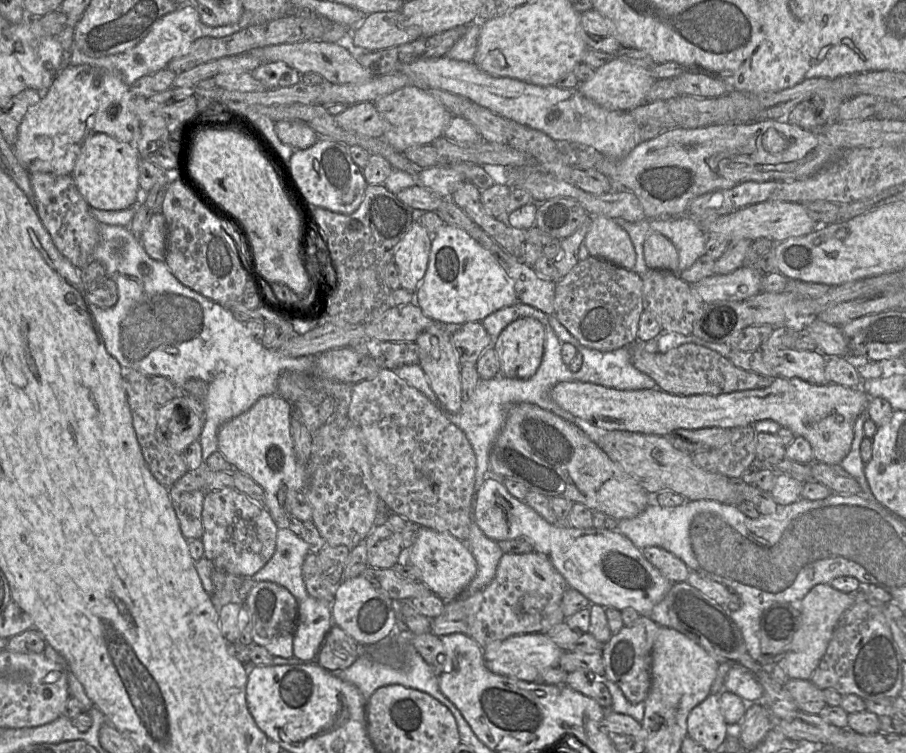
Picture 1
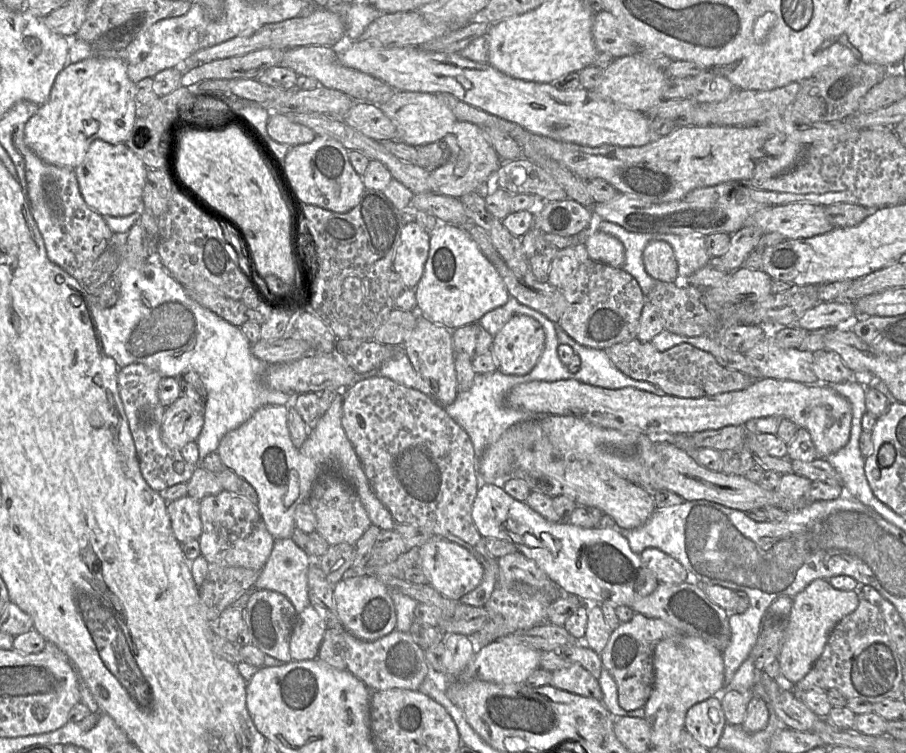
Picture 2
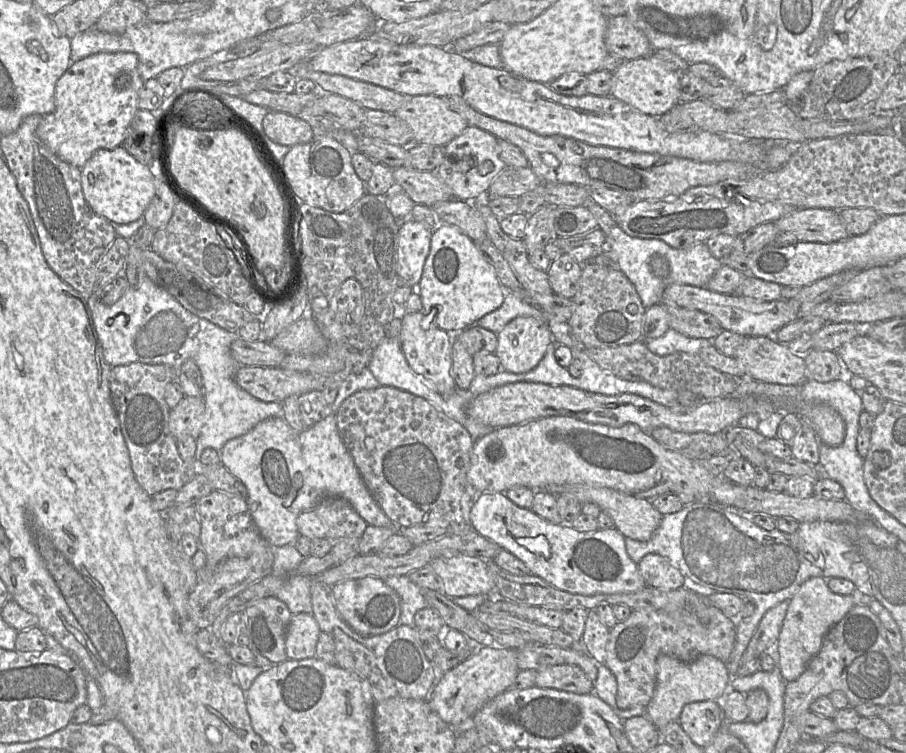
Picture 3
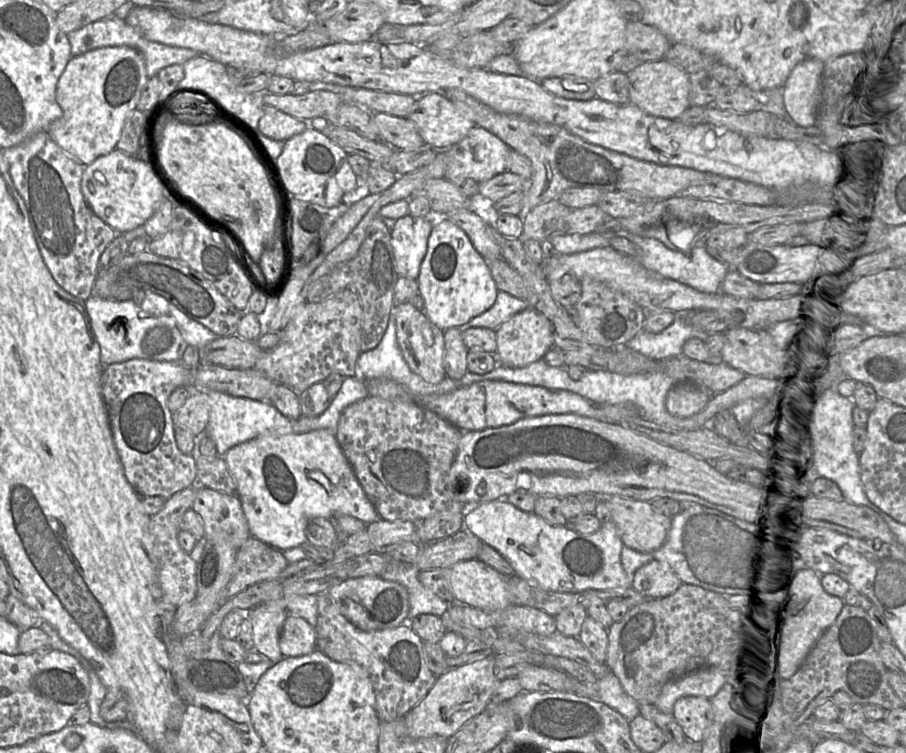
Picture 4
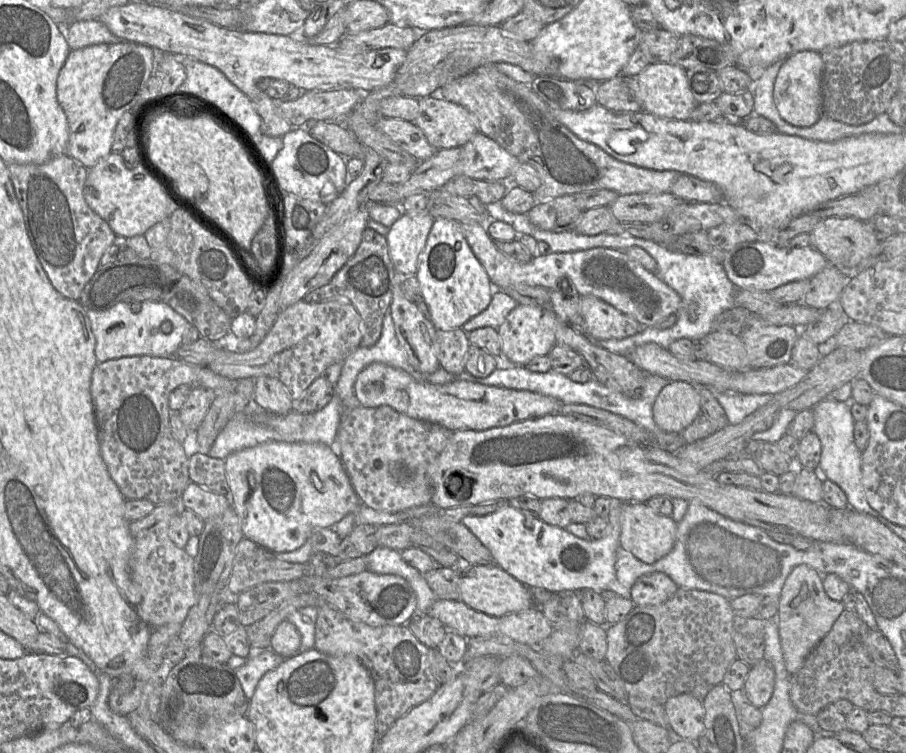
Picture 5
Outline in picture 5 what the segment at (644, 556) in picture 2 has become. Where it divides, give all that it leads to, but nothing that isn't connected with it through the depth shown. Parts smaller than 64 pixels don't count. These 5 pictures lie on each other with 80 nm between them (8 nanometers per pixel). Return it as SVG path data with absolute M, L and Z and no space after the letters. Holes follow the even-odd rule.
M653 572L640 576L630 590L636 606L657 606L670 599L678 585L665 573Z

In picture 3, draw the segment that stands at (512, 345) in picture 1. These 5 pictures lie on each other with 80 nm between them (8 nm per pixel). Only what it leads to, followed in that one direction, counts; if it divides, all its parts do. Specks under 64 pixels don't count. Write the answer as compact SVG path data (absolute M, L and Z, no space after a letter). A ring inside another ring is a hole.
M517 316L497 333L495 355L501 370L525 373L538 365L552 341L545 322L530 316Z

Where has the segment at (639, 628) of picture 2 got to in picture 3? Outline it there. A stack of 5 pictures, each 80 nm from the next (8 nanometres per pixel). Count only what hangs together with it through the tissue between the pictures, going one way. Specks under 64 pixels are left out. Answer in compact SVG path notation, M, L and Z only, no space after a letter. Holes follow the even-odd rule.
M715 606L710 609L710 621L707 625L685 624L662 610L632 610L626 620L617 622L610 630L606 646L605 665L614 674L618 684L617 706L623 710L637 706L648 706L656 687L656 660L660 654L666 654L684 662L693 661L701 655L712 655L726 664L734 647L737 622L739 622L737 619L727 617Z

